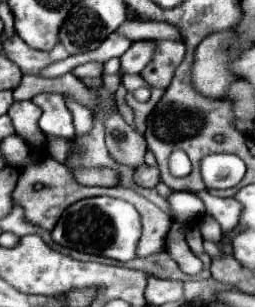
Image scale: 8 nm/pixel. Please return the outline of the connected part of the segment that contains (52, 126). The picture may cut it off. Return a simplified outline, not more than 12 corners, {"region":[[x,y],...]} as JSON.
{"region":[[60,95],[32,97],[44,111],[46,135],[74,139],[72,115]]}

